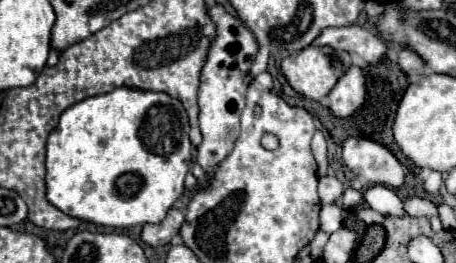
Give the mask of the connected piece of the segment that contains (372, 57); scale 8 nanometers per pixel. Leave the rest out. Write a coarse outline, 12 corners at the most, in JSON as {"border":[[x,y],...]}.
{"border":[[359,25],[325,27],[313,43],[377,63],[387,45]]}

